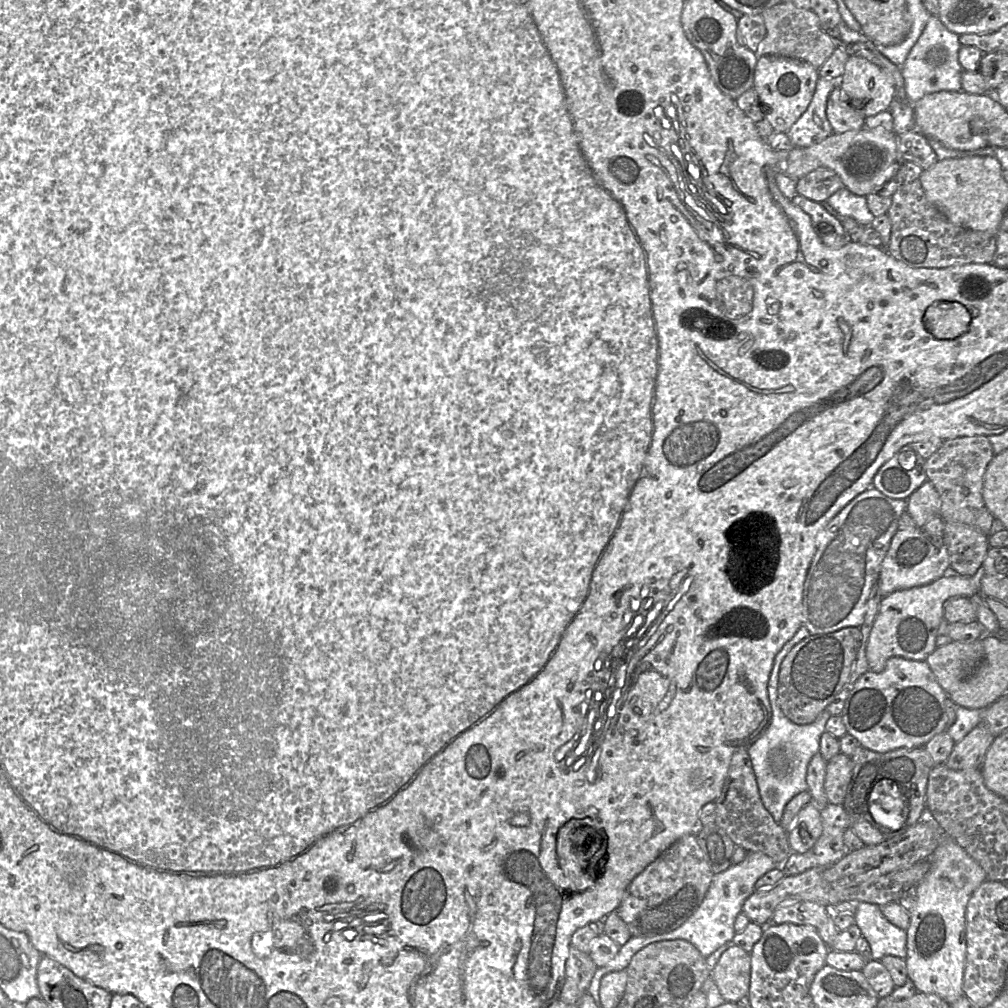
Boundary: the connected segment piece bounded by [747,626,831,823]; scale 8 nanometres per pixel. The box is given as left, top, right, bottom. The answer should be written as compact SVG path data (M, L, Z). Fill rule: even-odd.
M801 626L795 635L785 643L774 658L767 684L768 699L771 706L771 720L765 731L748 747L753 771L756 777L760 798L766 810L779 823L786 804L797 794L807 791L806 773L812 757L819 752L821 735L826 731L825 725L831 713L824 709L819 717L810 724L797 725L791 722L781 711L777 703L777 686L780 666L788 652L799 642L810 635L806 627ZM772 749L781 749L787 756L784 773L774 773L768 764L768 753Z

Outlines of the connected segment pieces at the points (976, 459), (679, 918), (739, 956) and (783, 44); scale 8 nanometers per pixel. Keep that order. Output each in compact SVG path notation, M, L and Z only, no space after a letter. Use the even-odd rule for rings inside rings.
M974 435L943 441L940 448L926 460L926 475L940 497L940 515L944 521L963 523L971 526L986 536L991 534L994 516L985 505L982 489L986 468L994 457L991 443L987 436Z
M686 834L631 881L616 911L632 936L652 937L671 932L680 927L699 907L713 875L696 834Z
M732 945L719 958L710 972L725 1002L739 1002L746 998L751 976L751 956L742 948Z
M791 2L778 3L761 13L766 27L766 36L756 51L761 56L782 57L811 64L819 69L837 48L825 33L813 11L799 8Z

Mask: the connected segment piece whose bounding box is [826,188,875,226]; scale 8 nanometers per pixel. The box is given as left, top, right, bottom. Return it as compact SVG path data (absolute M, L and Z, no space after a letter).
M846 188L836 191L826 203L841 216L853 218L860 226L871 226L875 217L868 209L866 197L855 195Z

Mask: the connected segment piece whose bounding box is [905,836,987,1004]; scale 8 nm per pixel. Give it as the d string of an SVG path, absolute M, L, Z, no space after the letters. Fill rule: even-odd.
M948 836L928 857L930 869L917 884L917 902L910 913L907 929L907 955L905 958L908 978L918 992L936 994L948 1004L964 994L963 975L966 961L966 919L967 903L973 892L987 879L981 865L959 844Z

